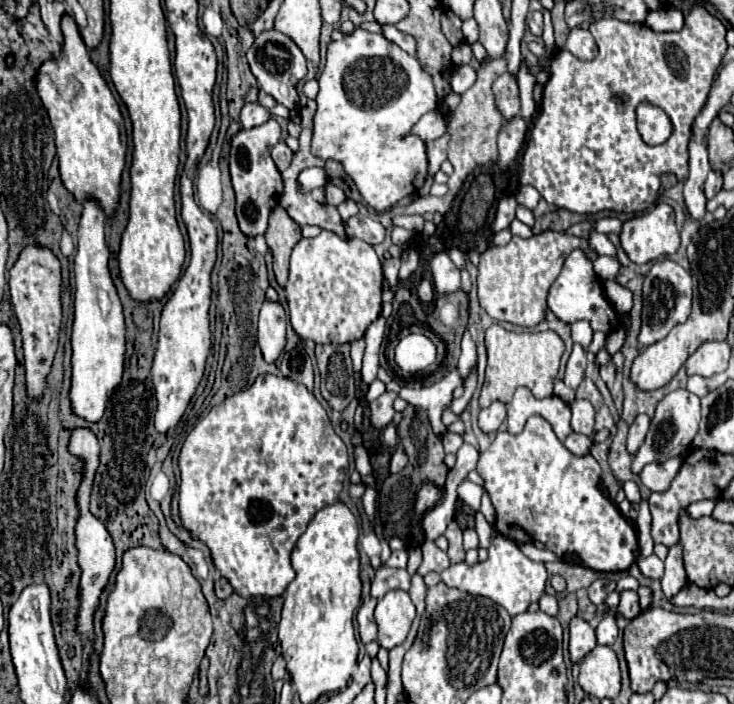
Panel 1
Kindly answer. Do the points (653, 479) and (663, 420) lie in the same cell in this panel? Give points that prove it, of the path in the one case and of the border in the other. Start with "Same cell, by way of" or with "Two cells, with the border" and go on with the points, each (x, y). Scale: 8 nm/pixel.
Two cells, with the border (638, 475), (643, 471), (643, 468), (646, 465), (649, 465), (650, 463), (665, 462), (665, 460), (669, 460), (669, 458), (684, 455)

